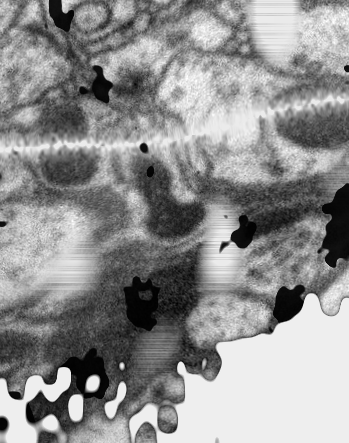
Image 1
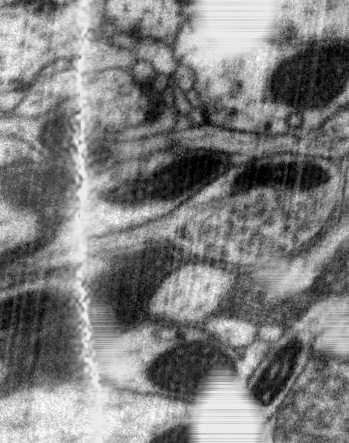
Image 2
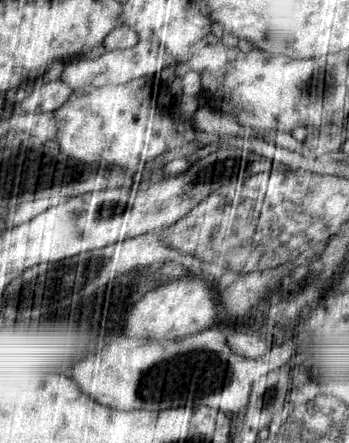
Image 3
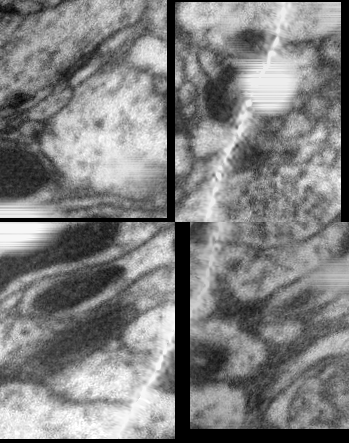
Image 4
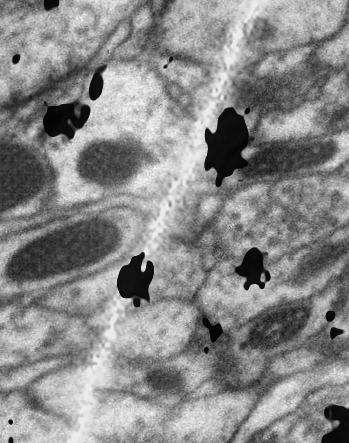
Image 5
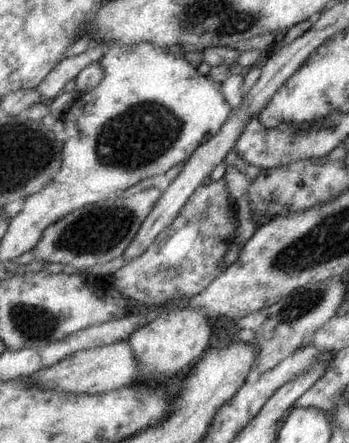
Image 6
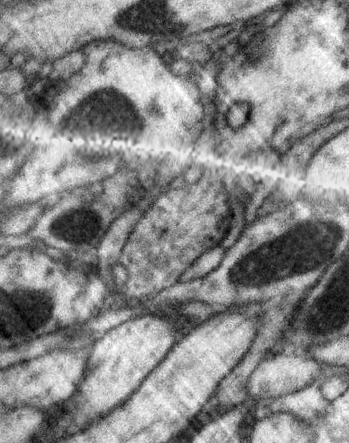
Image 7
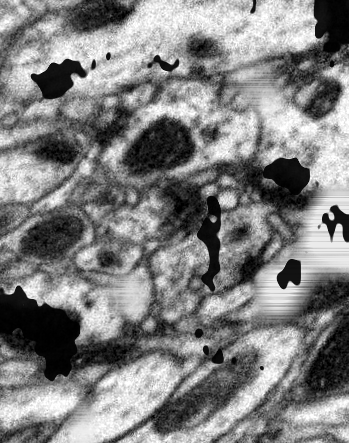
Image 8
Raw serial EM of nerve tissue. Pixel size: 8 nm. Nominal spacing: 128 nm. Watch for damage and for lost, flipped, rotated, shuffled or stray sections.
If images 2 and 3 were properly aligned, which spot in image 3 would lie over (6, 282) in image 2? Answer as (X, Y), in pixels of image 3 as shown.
(4, 267)

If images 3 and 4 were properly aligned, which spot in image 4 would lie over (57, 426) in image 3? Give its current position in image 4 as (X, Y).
(49, 433)

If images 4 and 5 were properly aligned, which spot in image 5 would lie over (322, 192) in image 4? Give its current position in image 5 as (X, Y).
(341, 193)

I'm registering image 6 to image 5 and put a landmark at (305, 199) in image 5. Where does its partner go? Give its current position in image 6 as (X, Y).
(319, 168)

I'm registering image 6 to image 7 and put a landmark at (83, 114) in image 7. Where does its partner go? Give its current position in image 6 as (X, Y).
(128, 124)

